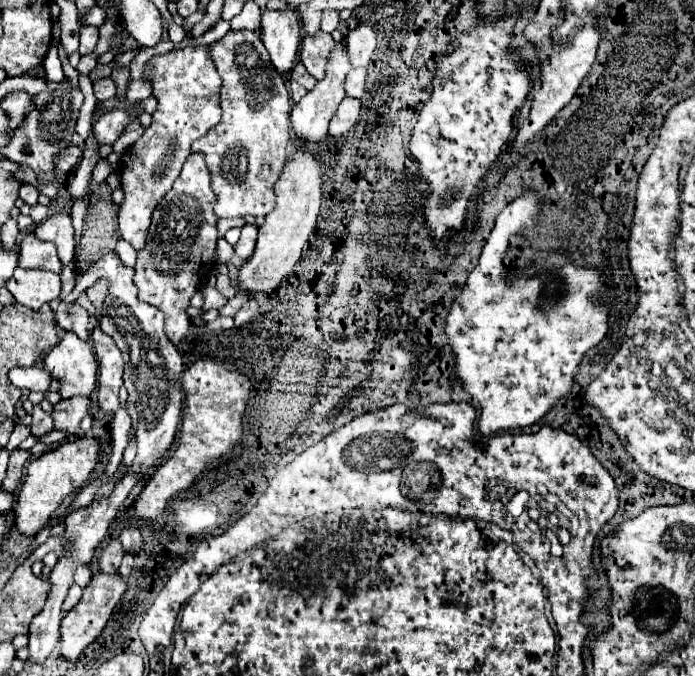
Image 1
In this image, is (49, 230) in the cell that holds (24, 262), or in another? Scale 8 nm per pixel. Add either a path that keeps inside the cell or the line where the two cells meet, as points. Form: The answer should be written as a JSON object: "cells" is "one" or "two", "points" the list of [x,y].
{"cells":"two","points":[[30,231],[32,233],[35,233],[35,236],[39,240],[44,240],[45,242],[52,242],[52,245],[56,246],[59,260],[64,265]]}

